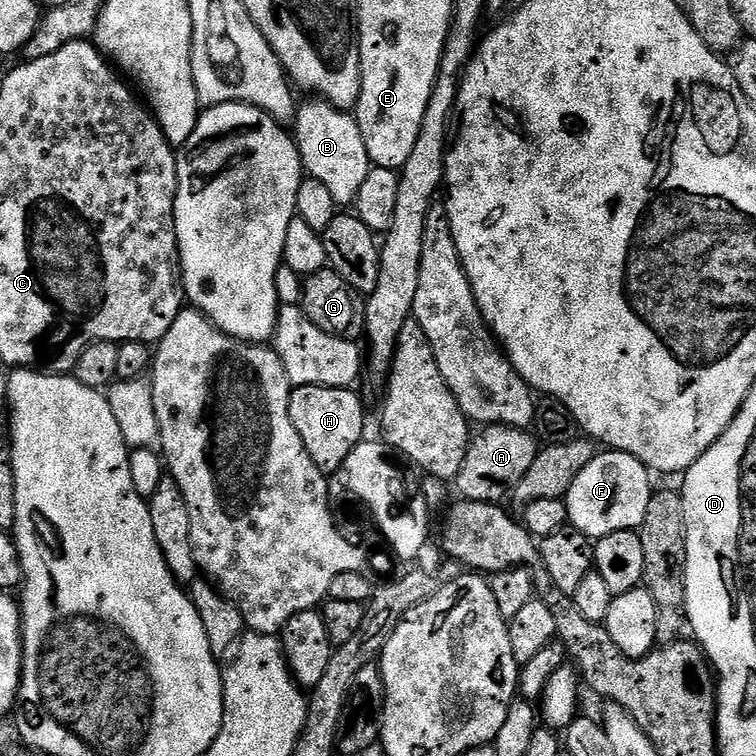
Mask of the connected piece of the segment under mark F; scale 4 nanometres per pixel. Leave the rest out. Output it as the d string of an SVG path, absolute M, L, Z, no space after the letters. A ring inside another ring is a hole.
M601 451L586 470L574 478L566 497L568 524L583 536L599 538L615 532L631 532L642 526L654 491L653 477L645 464L625 452ZM649 476L649 477L648 477Z

